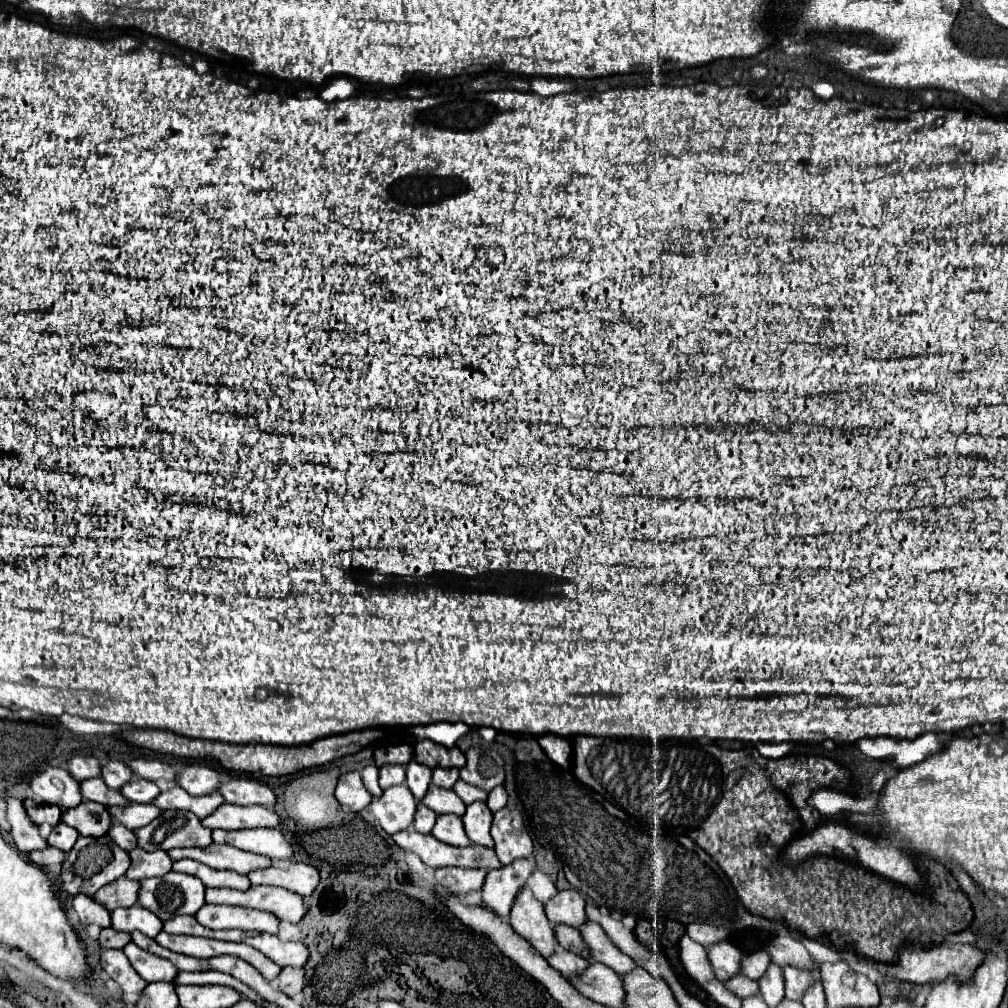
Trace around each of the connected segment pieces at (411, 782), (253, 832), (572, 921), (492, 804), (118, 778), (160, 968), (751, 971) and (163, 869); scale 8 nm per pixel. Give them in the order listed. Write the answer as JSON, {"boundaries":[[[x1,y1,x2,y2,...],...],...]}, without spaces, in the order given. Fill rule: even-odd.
{"boundaries":[[[410,761,406,765,406,785,412,791,416,801,420,801,426,795,430,781,432,781,432,769,428,769,426,765,420,765,416,761]],[[240,829,240,831,212,831,214,843,226,843,242,851,266,855,270,859,290,859,294,855,292,845,284,839,280,829],[260,851,278,851,278,853,260,853]],[[574,889,558,891,548,903,546,903,546,917,552,925,564,923,572,927,580,927,586,921,584,913,584,899]],[[500,785,500,787,496,787,494,791,490,791,490,795,488,795,488,809,492,811,492,813,496,813,496,811,500,811,504,805,506,805,506,801,508,801,508,793,506,793,506,789]],[[108,761,108,763,102,763,100,777,110,789,120,789,124,783,132,779,132,771,122,761]],[[128,943,122,951,128,957,130,965,136,969,136,973,148,983,152,983,152,981,172,981,178,973,176,967,170,961,156,957,156,955,150,955,150,953,142,951,140,947,136,947,134,943]],[[764,949,742,957,742,973,754,981,758,981,762,977,762,973,766,971,768,965,770,965,770,955]],[[136,847,128,855,130,855,130,867,126,871,126,877,132,881,142,881,148,877,162,877,172,869,172,861,166,855,166,851,148,853]]]}

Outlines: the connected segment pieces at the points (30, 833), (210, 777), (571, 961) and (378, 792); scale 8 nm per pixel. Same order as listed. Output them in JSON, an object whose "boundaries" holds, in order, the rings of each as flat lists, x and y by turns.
{"boundaries":[[[6,799,6,819,10,823,10,835,14,839,14,845,22,853,30,853,34,849,48,847,46,839,40,837,38,827,30,823,24,805,20,799]],[[184,765,178,771,176,785,186,789,190,795,208,795,218,789,218,773,206,765]],[[556,945,554,955,546,959,554,969,558,969,566,979,574,973,582,973,588,967,588,959,582,959,582,955,574,955,570,951,564,951,564,947]],[[368,765,362,769,362,779,366,789,374,795,374,797,382,797,382,789,378,785,378,767,376,765]]]}

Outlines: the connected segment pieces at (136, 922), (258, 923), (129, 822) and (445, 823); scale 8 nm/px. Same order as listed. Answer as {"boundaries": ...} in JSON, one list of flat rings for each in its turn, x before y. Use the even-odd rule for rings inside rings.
{"boundaries":[[[140,905,128,909,116,909,110,917,112,917,112,929,116,931,126,931,126,933,140,931,146,937,156,937,162,931,162,921]],[[204,905,194,915,200,925,208,929,242,929,242,931,264,931,278,933,278,919,266,911,230,907,230,905]],[[128,803,126,807,110,807,108,809,110,817,118,823,122,823,124,827,128,829,138,829,138,827,144,827,148,825,150,821,154,821,162,811,154,805,154,803,148,803,148,805,142,805,142,803]],[[438,815,432,835,446,845,454,845,454,847,470,845,470,839,466,837,462,819,458,815]]]}

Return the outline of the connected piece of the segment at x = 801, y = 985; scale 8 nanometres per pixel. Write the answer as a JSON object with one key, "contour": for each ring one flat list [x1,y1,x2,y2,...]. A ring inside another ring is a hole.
{"contour":[[784,967,784,983,786,983,786,999,800,1001,806,989,812,985,810,971,802,971,796,967]]}

